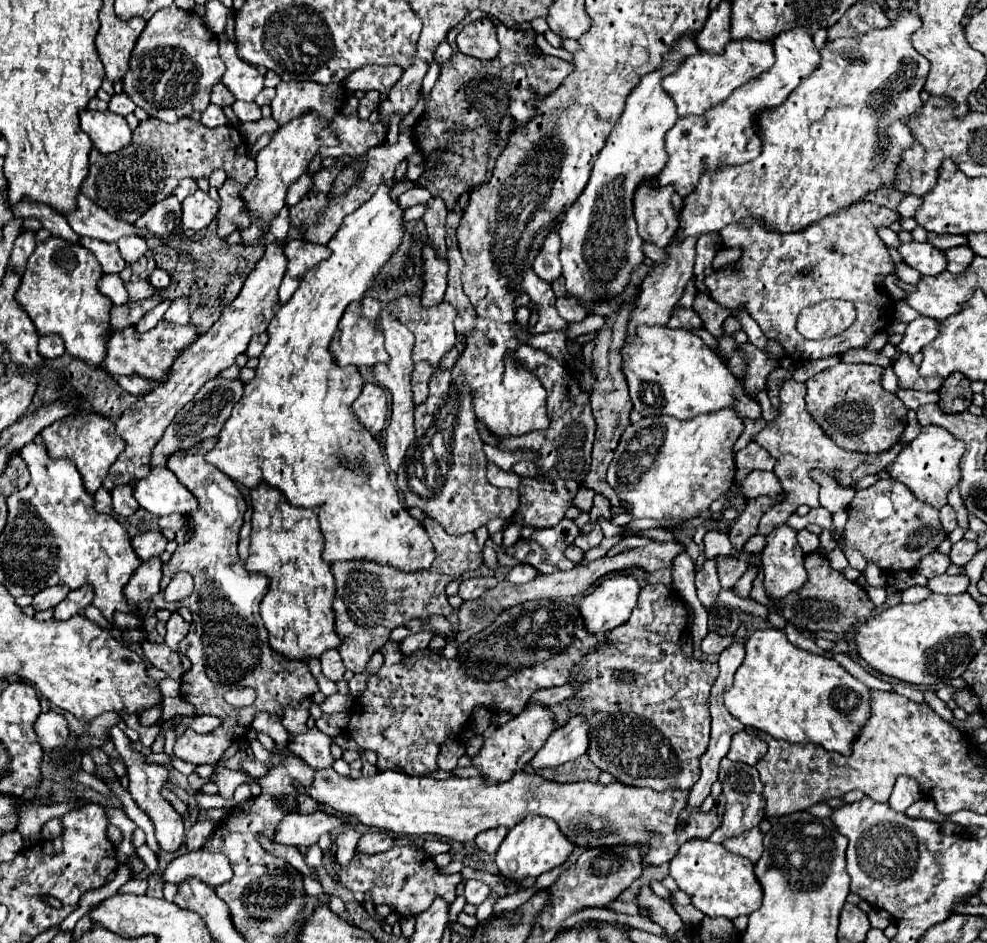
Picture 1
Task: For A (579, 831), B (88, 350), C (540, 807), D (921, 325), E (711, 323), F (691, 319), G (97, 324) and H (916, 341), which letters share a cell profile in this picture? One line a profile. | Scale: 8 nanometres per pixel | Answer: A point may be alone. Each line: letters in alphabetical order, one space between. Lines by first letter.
A C
B G
D H
E
F

